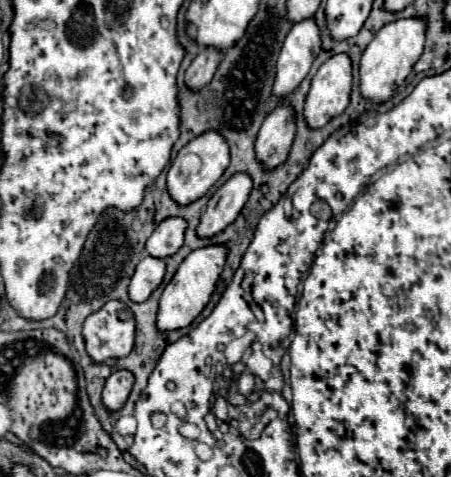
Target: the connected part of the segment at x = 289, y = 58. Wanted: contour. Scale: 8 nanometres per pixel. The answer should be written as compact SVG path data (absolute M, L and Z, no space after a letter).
M313 19L295 23L285 37L277 57L277 75L273 81L273 95L287 99L299 83L307 77L313 59L321 51L321 33Z

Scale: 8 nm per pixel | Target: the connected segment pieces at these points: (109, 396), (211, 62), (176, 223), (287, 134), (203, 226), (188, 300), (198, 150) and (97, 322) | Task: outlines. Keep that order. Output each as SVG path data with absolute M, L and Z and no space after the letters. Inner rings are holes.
M125 369L121 371L115 371L105 387L103 387L103 405L107 407L107 411L119 411L123 407L123 403L127 401L129 393L131 393L131 387L133 387L133 377L131 373L127 373Z
M203 49L193 59L189 69L185 71L185 85L191 91L203 89L213 79L215 69L219 67L219 59L221 59L221 51L217 51L217 49Z
M169 217L157 225L153 235L145 243L145 251L151 257L167 259L183 245L183 235L187 229L187 221L181 217Z
M279 103L277 109L269 113L267 119L263 121L255 141L255 155L265 171L271 171L285 163L295 131L297 127L291 105Z
M237 173L225 185L221 185L207 203L207 209L197 225L197 237L209 239L221 233L241 213L251 193L251 179L245 173Z
M211 245L211 247L195 249L189 257L183 259L177 273L173 275L173 279L165 285L161 293L157 321L155 321L157 331L167 333L167 331L175 331L175 329L183 329L191 325L191 321L203 311L203 307L209 301L215 289L215 283L219 279L219 273L225 265L225 257L227 257L227 249L223 249L223 245Z
M203 133L195 137L177 153L177 157L173 159L167 171L167 189L171 199L181 207L191 205L193 201L201 199L217 183L217 179L223 175L227 167L229 167L229 149L227 149L227 141L223 141L219 133ZM181 161L188 173L181 173Z
M109 301L83 323L85 351L95 363L127 357L135 343L135 319L119 301Z

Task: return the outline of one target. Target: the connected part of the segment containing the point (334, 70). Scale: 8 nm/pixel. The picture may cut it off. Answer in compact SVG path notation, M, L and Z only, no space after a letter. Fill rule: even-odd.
M335 55L325 61L315 77L305 99L305 121L311 129L327 125L333 117L341 115L349 105L351 93L351 59L347 55Z

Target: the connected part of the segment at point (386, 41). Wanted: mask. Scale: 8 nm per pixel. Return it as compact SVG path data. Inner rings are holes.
M419 17L399 19L399 21L393 21L391 25L385 25L375 35L375 39L367 45L359 63L359 91L363 99L373 103L383 103L395 95L395 89L407 79L413 65L423 53L425 27L427 25L423 25Z

